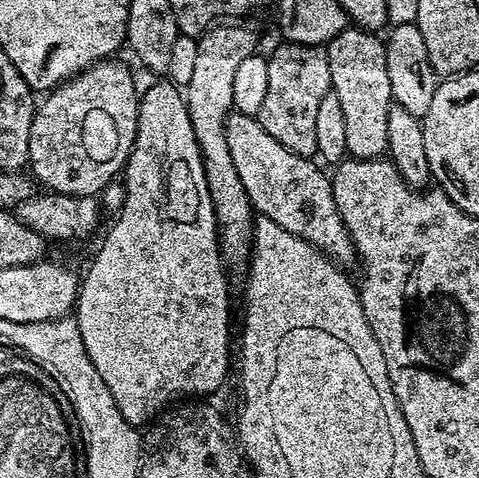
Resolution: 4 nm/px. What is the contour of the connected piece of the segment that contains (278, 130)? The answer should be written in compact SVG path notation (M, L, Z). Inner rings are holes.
M287 41L281 44L281 47L273 49L272 55L267 56L266 97L262 100L262 109L258 118L262 129L266 129L266 133L270 133L274 141L286 145L286 149L294 153L312 157L316 155L316 114L318 114L322 97L326 97L326 93L332 89L328 49L327 46L298 45Z

